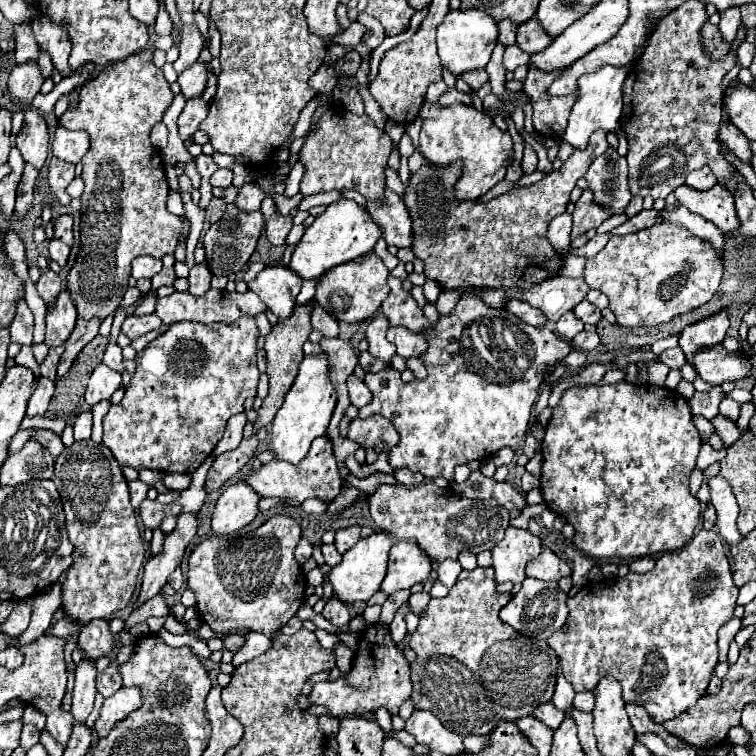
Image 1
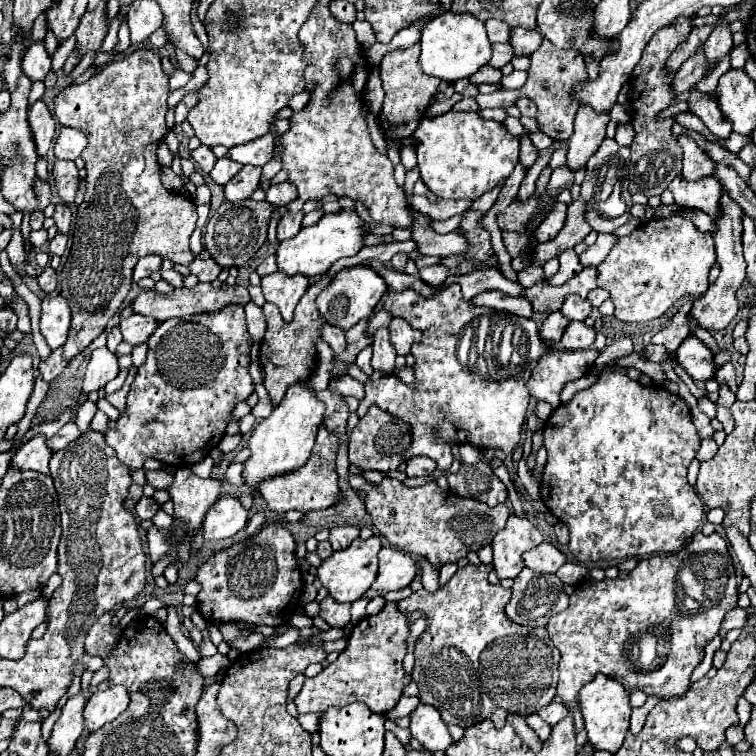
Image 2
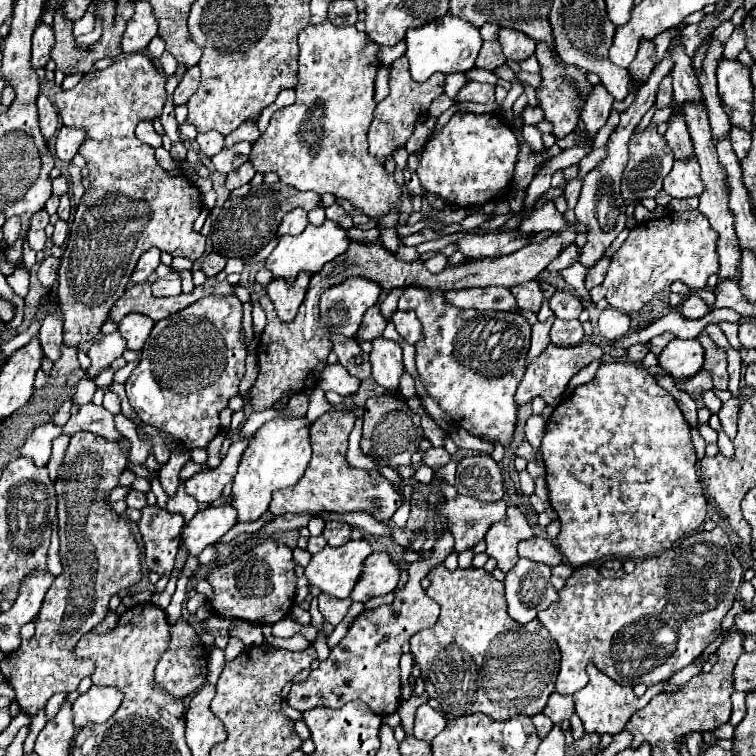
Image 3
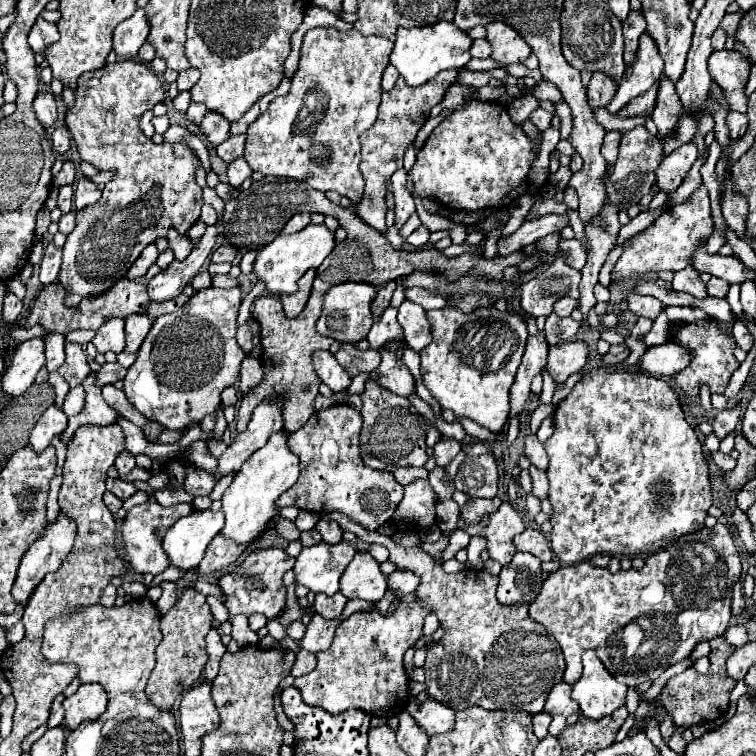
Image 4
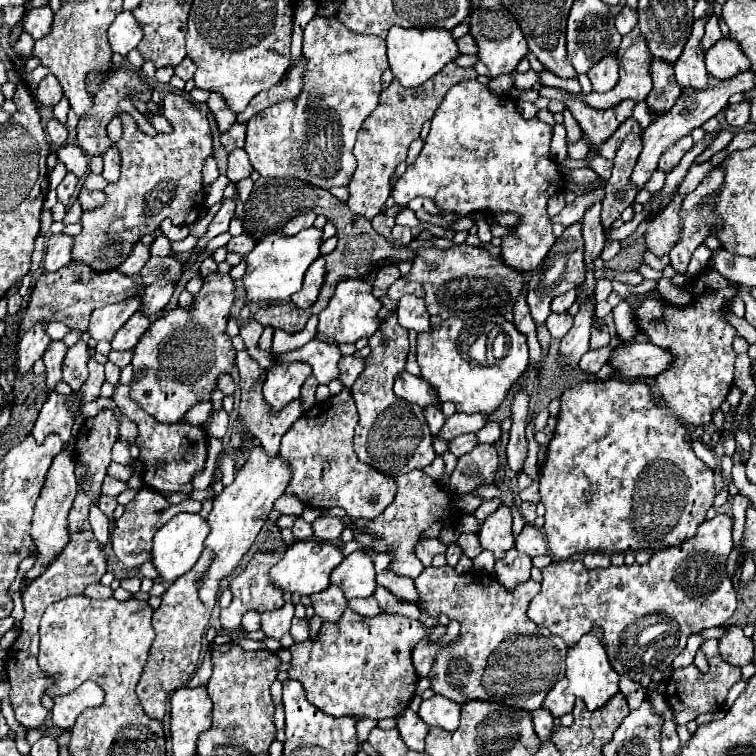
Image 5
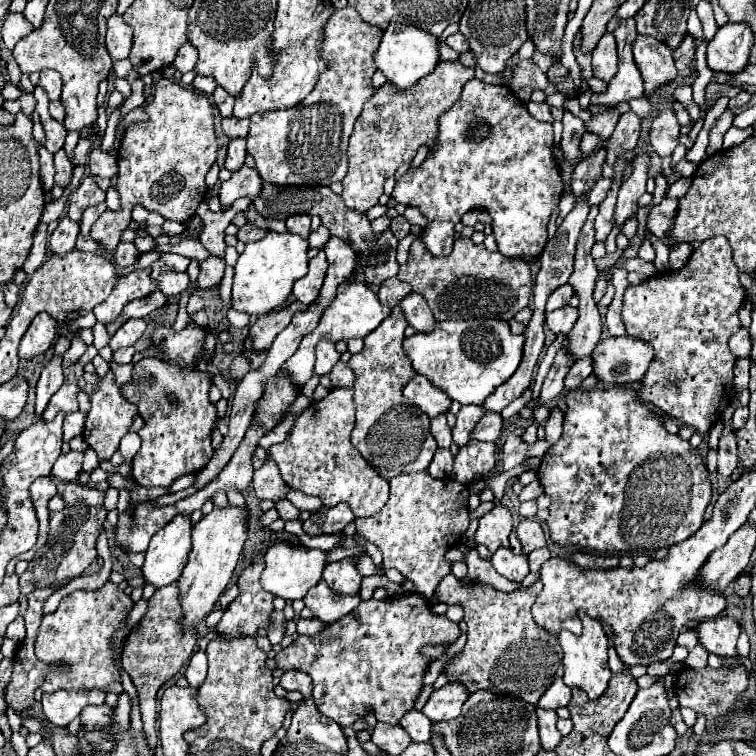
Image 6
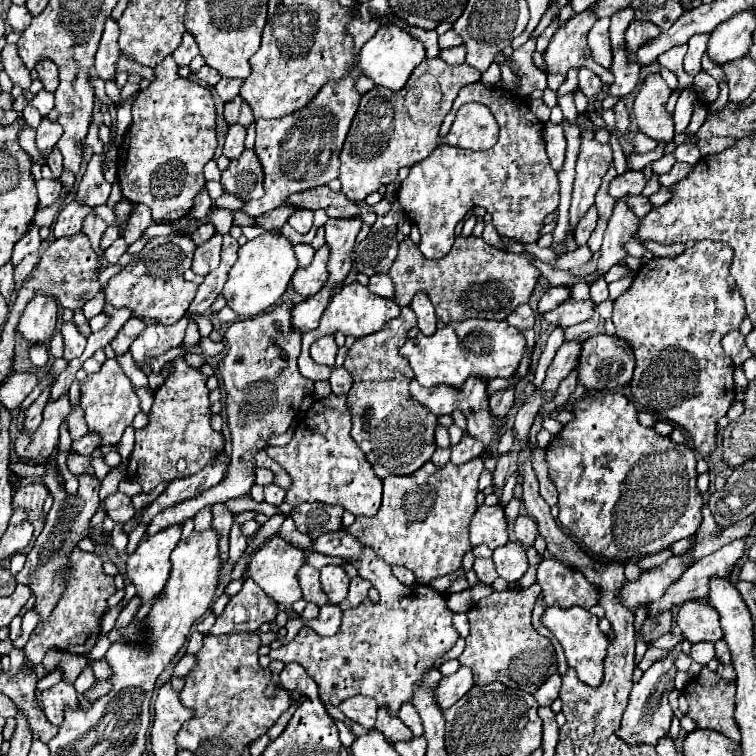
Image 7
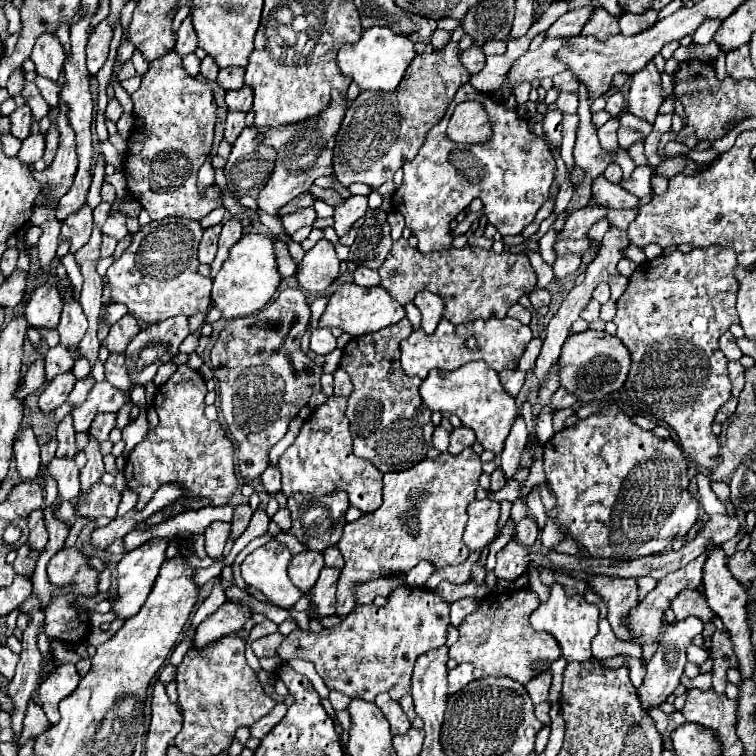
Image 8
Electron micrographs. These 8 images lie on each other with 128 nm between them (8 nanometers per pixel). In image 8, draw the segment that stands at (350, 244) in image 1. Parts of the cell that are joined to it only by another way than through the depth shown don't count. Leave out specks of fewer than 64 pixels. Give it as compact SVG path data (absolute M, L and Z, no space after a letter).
M248 234L248 236L242 236L242 240L238 240L230 248L228 258L224 260L220 272L212 282L210 300L226 320L250 316L268 304L280 280L282 278L276 270L276 260L274 260L274 242L262 234Z

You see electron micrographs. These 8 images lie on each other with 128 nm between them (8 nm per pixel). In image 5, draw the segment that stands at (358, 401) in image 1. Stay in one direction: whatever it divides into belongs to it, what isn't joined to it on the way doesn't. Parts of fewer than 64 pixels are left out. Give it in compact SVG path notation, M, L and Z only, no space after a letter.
M310 340L306 346L296 348L292 352L279 355L280 363L291 363L297 360L304 360L312 366L314 376L320 384L328 384L330 380L338 378L338 362L342 354L336 344L328 344L322 340Z

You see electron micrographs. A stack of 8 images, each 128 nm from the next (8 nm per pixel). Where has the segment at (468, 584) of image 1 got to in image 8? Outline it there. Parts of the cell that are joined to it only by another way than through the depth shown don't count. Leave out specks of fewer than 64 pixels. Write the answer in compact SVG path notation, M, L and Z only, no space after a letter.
M530 588L490 592L480 600L480 606L460 624L460 638L449 648L449 658L474 664L474 678L508 676L526 684L532 676L550 670L550 664L562 656L560 644L546 632L532 632L528 618L538 608L538 594Z

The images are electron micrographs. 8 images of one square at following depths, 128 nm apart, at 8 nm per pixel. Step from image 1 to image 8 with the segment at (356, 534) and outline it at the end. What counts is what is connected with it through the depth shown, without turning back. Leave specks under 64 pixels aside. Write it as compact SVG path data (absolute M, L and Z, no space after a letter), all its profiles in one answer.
M332 492L332 494L294 494L288 498L288 508L292 514L292 528L290 532L296 534L296 538L308 546L310 550L324 552L330 546L336 546L338 540L342 538L344 530L344 514L348 510L348 494L346 492Z

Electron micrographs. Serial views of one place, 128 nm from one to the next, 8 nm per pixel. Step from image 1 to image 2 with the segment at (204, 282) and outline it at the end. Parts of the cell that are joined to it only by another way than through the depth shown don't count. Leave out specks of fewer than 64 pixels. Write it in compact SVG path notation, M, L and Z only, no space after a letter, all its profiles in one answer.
M194 260L190 264L190 272L198 276L200 282L212 282L218 278L218 274L222 272L222 268L216 264L216 260Z

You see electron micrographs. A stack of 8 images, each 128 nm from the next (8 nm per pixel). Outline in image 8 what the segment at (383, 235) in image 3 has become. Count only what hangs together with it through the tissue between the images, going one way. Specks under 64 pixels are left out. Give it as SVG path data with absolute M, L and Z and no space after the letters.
M460 24L444 48L420 54L410 62L396 90L360 92L348 106L334 146L334 174L342 186L350 186L352 182L380 186L392 180L394 172L402 168L406 160L416 156L428 128L442 120L456 90L470 80L470 74L464 72L458 60L458 44L462 36L464 28Z

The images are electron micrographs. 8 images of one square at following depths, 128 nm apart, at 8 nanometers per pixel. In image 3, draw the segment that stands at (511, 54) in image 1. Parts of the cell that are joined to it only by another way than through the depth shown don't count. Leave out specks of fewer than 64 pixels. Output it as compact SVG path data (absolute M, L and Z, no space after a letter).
M496 40L484 42L480 48L480 54L476 58L476 66L486 68L486 70L496 70L502 64L506 64L506 60L504 60L504 54L500 52L500 44Z

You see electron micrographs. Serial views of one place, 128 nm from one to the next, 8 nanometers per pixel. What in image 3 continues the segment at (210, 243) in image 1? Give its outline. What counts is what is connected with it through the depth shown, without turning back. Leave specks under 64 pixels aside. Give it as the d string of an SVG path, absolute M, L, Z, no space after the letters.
M262 182L258 186L252 186L246 196L242 198L230 196L226 200L226 204L222 206L216 218L216 226L212 226L212 236L210 236L212 246L214 250L222 252L226 258L238 256L246 260L276 236L276 230L288 212L292 212L294 208L312 210L318 206L320 206L320 194L316 192L300 192L284 182L276 182L276 184Z

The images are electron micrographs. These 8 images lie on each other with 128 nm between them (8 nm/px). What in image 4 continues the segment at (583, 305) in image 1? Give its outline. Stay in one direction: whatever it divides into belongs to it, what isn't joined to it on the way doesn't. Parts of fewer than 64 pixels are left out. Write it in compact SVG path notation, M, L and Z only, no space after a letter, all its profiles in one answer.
M564 296L564 298L560 298L554 304L554 314L558 314L558 316L570 316L574 308L576 308L576 300L570 298L570 296Z

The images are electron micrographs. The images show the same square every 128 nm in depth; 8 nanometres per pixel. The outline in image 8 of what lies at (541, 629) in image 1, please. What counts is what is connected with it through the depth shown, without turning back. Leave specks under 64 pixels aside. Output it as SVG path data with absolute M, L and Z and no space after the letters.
M508 542L496 556L496 568L494 574L500 580L516 580L520 574L526 572L528 562L526 562L526 546L518 542Z

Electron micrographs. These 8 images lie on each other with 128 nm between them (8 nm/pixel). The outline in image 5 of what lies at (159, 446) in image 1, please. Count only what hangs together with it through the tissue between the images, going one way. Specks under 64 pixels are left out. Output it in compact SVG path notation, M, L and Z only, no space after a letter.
M212 272L204 276L202 290L194 298L192 312L174 308L160 316L140 338L134 348L134 372L146 370L140 382L134 382L130 396L156 420L176 422L194 404L210 400L210 392L216 386L216 378L222 372L230 372L234 366L236 350L226 336L228 312L234 300L234 284L228 274Z

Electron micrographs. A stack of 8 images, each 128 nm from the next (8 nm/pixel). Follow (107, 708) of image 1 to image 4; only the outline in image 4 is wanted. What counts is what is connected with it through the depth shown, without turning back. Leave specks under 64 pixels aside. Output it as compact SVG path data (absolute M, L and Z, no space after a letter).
M82 684L76 694L64 698L64 726L68 730L78 728L82 720L96 720L106 708L108 696L100 684Z

